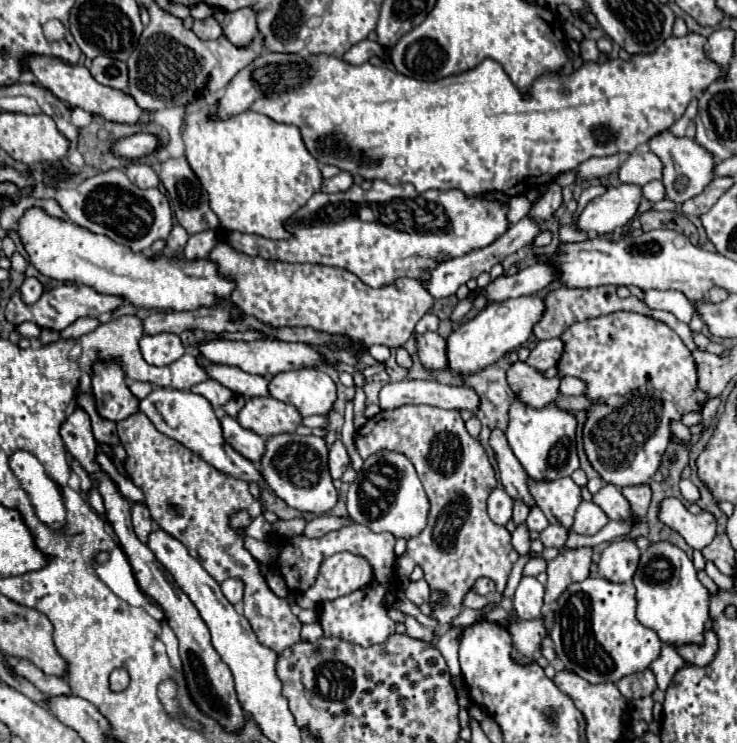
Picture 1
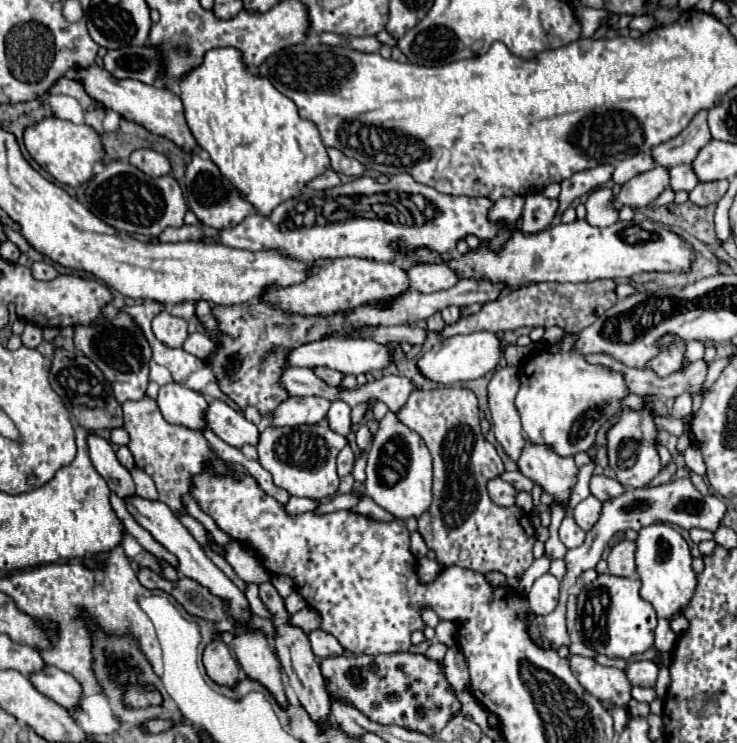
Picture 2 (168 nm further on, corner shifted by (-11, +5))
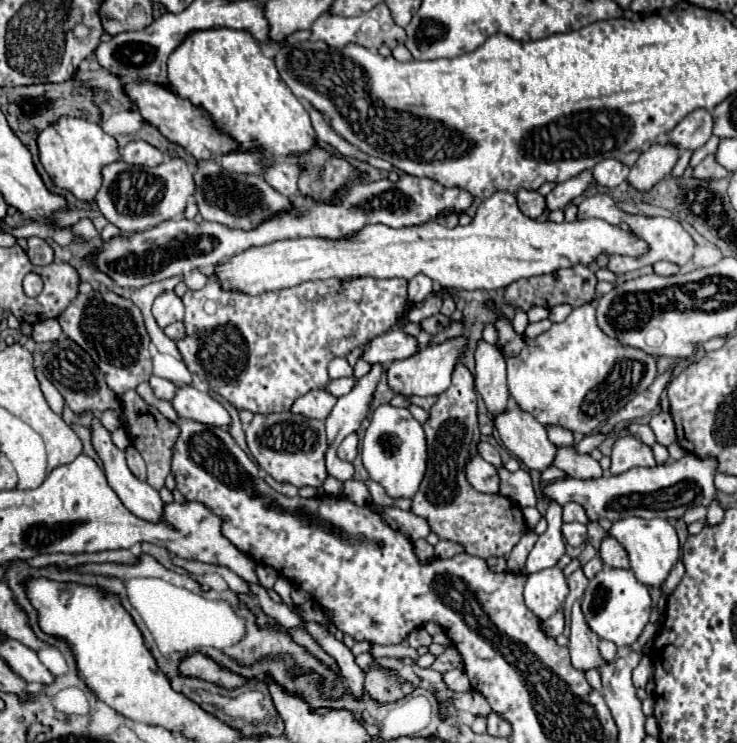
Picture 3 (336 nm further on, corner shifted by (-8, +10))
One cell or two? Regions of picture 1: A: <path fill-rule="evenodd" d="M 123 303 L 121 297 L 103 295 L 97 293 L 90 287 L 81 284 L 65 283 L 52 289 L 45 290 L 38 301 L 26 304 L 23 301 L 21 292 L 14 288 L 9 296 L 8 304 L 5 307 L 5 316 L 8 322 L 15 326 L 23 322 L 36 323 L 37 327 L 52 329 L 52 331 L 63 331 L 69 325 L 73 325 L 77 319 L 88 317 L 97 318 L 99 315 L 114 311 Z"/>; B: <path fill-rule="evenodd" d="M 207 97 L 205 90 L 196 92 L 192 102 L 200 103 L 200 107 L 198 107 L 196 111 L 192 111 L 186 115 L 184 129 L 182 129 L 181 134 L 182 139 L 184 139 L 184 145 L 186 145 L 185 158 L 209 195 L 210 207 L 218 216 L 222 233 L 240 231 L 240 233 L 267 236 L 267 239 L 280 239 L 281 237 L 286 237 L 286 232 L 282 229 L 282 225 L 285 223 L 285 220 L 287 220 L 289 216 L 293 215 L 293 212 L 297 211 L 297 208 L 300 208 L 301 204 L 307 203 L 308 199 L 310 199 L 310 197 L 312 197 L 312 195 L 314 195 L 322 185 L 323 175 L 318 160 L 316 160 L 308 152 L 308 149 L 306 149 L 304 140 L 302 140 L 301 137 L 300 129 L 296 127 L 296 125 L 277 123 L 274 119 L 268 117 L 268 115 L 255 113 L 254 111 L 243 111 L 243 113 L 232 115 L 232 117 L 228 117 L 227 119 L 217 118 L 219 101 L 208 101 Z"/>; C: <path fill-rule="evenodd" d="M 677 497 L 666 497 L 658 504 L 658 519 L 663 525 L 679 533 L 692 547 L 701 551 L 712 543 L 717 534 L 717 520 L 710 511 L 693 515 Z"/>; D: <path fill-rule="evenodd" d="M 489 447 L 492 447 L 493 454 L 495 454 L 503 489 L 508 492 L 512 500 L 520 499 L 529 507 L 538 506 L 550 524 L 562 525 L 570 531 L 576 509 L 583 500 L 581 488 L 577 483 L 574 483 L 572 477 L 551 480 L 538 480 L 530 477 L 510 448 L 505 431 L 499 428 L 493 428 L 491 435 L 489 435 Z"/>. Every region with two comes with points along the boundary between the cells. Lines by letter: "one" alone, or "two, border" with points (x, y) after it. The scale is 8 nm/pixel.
A: one
B: one
C: one
D: two, border (529, 476), (526, 479), (527, 491), (535, 504)

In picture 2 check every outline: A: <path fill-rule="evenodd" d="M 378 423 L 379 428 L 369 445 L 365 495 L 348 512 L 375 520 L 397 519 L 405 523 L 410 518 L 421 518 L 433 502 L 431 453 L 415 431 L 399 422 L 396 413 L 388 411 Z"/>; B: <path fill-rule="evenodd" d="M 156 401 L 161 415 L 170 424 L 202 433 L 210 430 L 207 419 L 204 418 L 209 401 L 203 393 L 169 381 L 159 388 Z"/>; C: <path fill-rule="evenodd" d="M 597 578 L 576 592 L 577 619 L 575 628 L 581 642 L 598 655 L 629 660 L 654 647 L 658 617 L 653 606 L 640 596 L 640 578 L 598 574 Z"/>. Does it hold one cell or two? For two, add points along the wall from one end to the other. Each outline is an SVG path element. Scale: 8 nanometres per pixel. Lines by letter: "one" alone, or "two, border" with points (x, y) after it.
A: two, border (365, 495), (368, 495), (394, 518)
B: one
C: one

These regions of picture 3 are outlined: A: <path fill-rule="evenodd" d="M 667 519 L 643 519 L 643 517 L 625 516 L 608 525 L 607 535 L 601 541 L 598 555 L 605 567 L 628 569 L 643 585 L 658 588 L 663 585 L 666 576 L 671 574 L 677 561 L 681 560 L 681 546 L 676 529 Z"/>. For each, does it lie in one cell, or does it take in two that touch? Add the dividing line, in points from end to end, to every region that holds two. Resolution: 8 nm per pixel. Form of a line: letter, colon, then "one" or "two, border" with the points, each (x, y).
A: two, border (608, 536), (611, 536), (624, 549), (630, 567)

